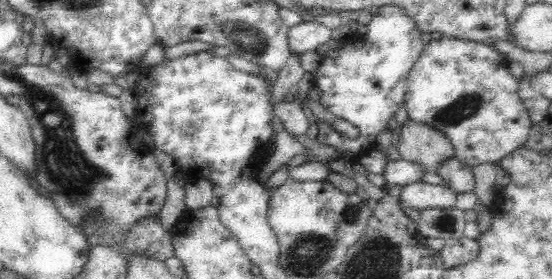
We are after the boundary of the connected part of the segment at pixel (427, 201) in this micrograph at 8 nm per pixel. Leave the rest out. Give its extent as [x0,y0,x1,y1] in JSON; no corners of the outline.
[400,180,457,211]

